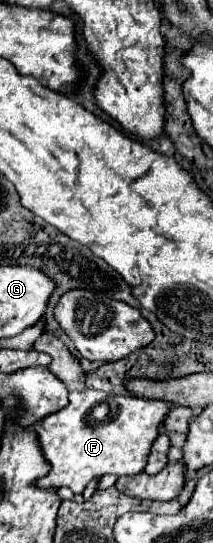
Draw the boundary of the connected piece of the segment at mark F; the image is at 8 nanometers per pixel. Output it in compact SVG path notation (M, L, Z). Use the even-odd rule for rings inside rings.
M71 391L69 405L33 425L33 431L39 437L45 459L51 463L51 471L37 485L39 487L69 487L73 493L83 493L85 485L93 477L101 477L107 473L115 475L135 475L141 473L147 465L147 457L151 453L151 445L159 435L159 427L169 415L171 407L159 399L141 399L127 395L113 395L105 391Z

